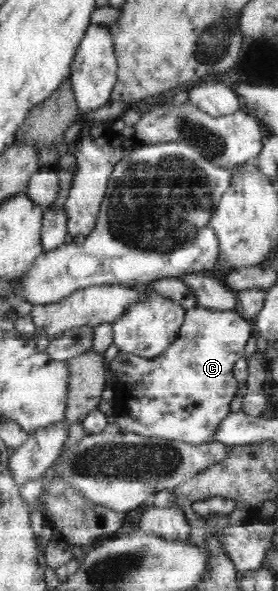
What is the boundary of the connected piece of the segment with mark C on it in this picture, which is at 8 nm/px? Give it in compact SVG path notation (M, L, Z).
M196 305L187 311L185 323L178 333L171 347L155 359L119 352L109 361L108 383L112 386L110 390L115 393L112 402L116 419L114 423L125 433L138 433L146 437L158 436L197 446L204 442L215 442L217 427L231 413L231 401L238 395L239 383L233 376L233 369L239 358L244 357L247 341L255 334L254 324L244 319L239 310L216 311Z

